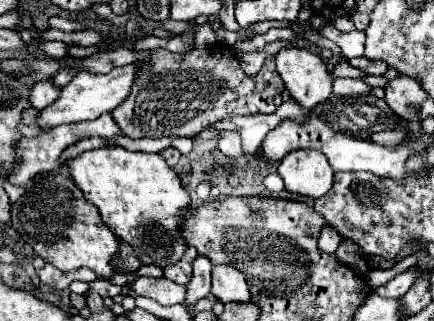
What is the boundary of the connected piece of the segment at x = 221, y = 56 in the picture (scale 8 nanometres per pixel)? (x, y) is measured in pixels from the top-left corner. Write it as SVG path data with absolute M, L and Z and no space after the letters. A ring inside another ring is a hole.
M217 44L209 50L193 48L187 54L175 54L165 48L153 48L149 52L149 60L137 62L137 72L147 72L155 60L155 74L161 74L157 76L159 88L153 90L153 94L151 90L147 92L143 88L137 88L137 84L141 86L145 84L143 80L147 80L147 76L137 74L131 94L111 112L119 128L129 138L193 136L203 132L207 126L213 126L215 122L237 114L273 114L277 110L273 100L285 88L275 70L275 56L269 56L267 64L255 76L247 76L241 70L239 58L223 44ZM169 84L171 96L159 96L169 90Z

